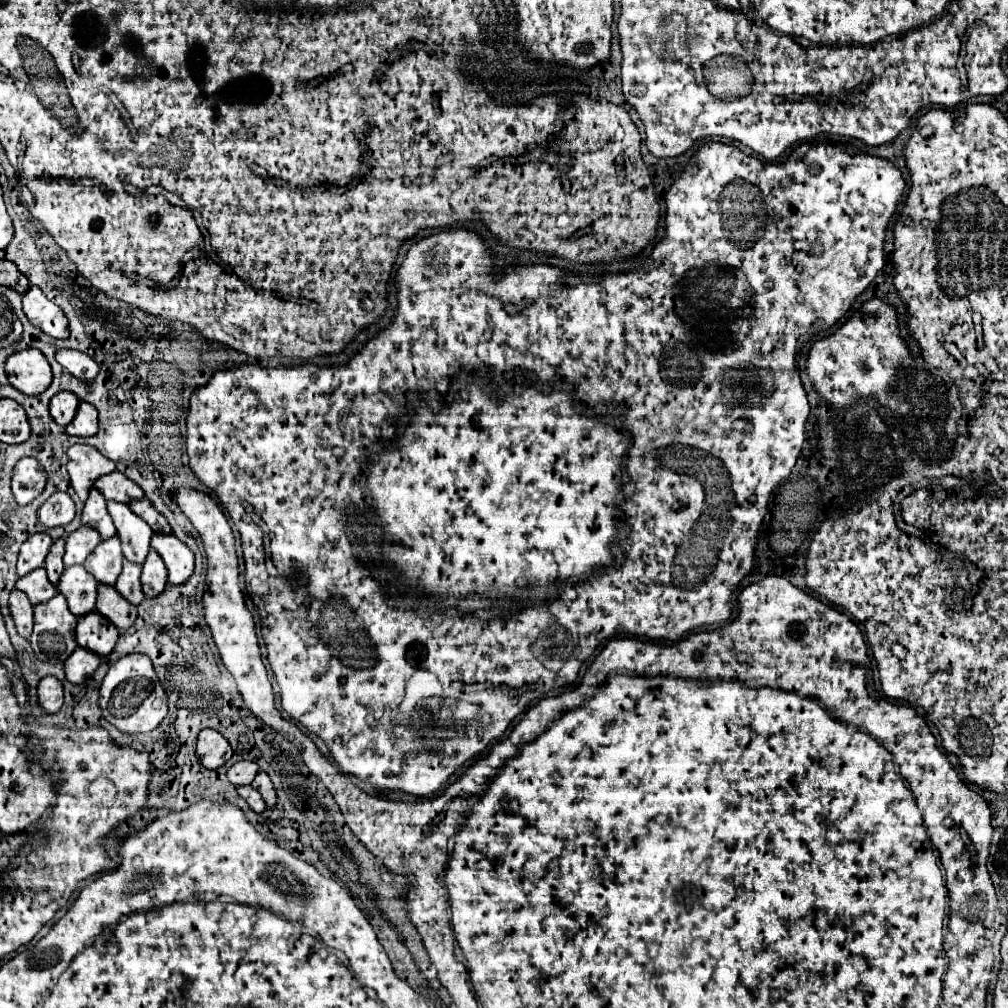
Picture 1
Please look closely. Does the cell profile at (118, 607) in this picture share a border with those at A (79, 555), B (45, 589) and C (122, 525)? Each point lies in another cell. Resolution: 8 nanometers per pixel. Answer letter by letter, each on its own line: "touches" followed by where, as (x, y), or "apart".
A: apart
B: apart
C: apart

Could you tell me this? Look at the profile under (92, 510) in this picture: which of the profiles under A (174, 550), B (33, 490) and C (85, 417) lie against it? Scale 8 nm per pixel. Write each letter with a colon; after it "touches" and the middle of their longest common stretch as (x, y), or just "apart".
A: apart
B: apart
C: apart

